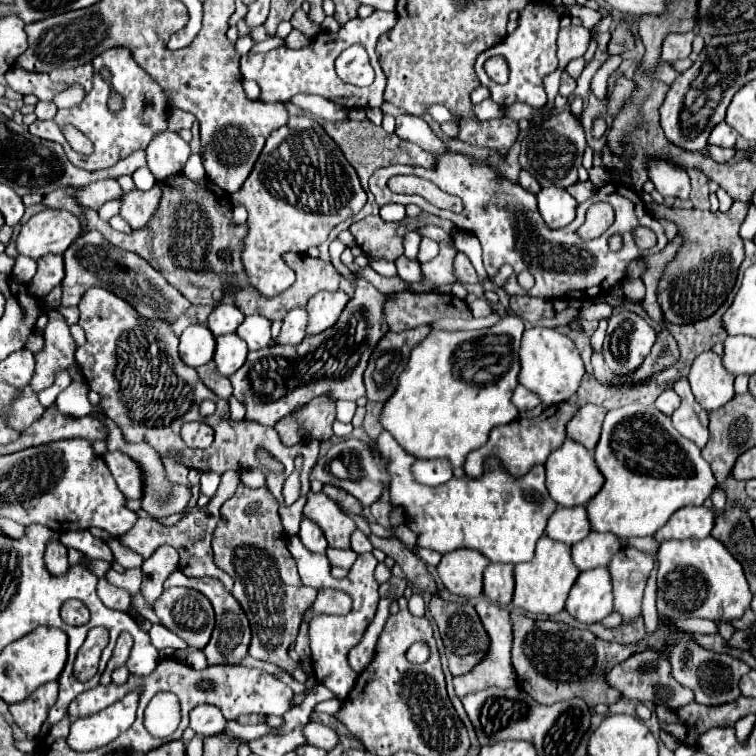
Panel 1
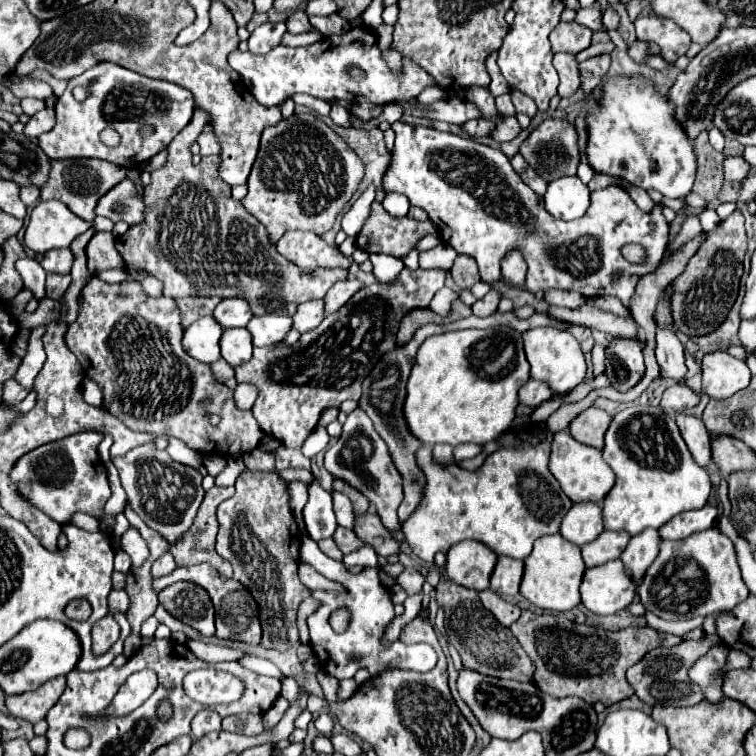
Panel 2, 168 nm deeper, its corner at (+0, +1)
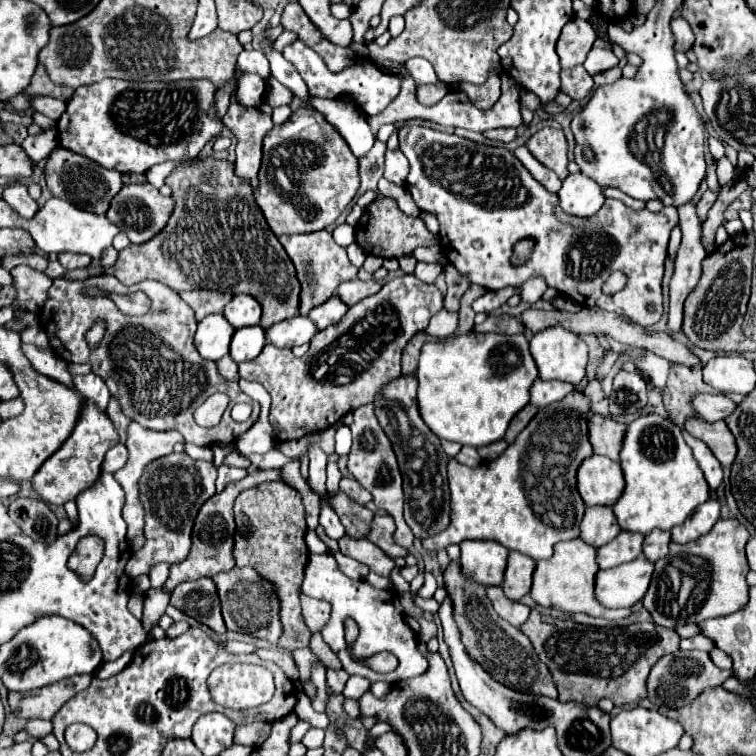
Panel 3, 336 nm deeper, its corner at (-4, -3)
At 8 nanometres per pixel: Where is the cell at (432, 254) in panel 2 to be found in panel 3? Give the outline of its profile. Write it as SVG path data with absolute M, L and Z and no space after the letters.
M417 263L415 277L425 283L433 283L443 273L443 269L445 269L445 265L441 265L441 263Z

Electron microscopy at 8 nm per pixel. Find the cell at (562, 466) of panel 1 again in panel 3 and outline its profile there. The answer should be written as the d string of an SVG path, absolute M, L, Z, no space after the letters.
M591 455L577 469L577 491L587 507L595 503L613 505L621 497L623 487L625 481L619 463L607 457Z

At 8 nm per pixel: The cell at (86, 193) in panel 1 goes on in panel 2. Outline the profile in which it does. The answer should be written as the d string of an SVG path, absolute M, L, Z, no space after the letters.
M123 179L101 197L95 213L111 219L113 223L125 221L127 225L141 225L145 217L143 195L139 195L137 185L131 179Z

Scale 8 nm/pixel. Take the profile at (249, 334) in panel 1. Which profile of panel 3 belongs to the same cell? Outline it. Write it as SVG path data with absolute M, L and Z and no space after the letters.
M297 315L291 319L279 321L265 329L267 341L279 349L293 349L297 345L309 343L315 333L317 333L315 325L305 315Z

